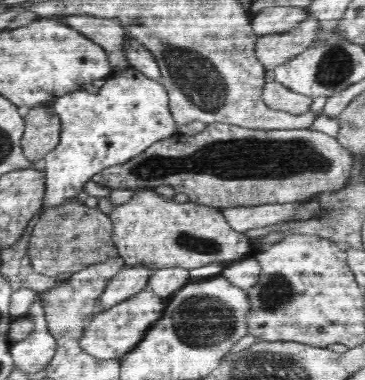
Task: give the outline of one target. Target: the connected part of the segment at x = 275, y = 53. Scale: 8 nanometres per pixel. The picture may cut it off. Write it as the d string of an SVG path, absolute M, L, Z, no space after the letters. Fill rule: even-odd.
M310 16L292 32L258 37L256 56L267 70L274 69L304 53L310 45L314 45L318 31L318 20Z

